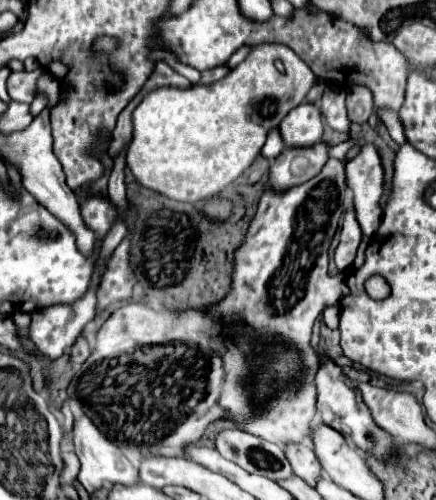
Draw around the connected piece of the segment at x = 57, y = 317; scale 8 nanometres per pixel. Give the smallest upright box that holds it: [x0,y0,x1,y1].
[28,290,96,360]

